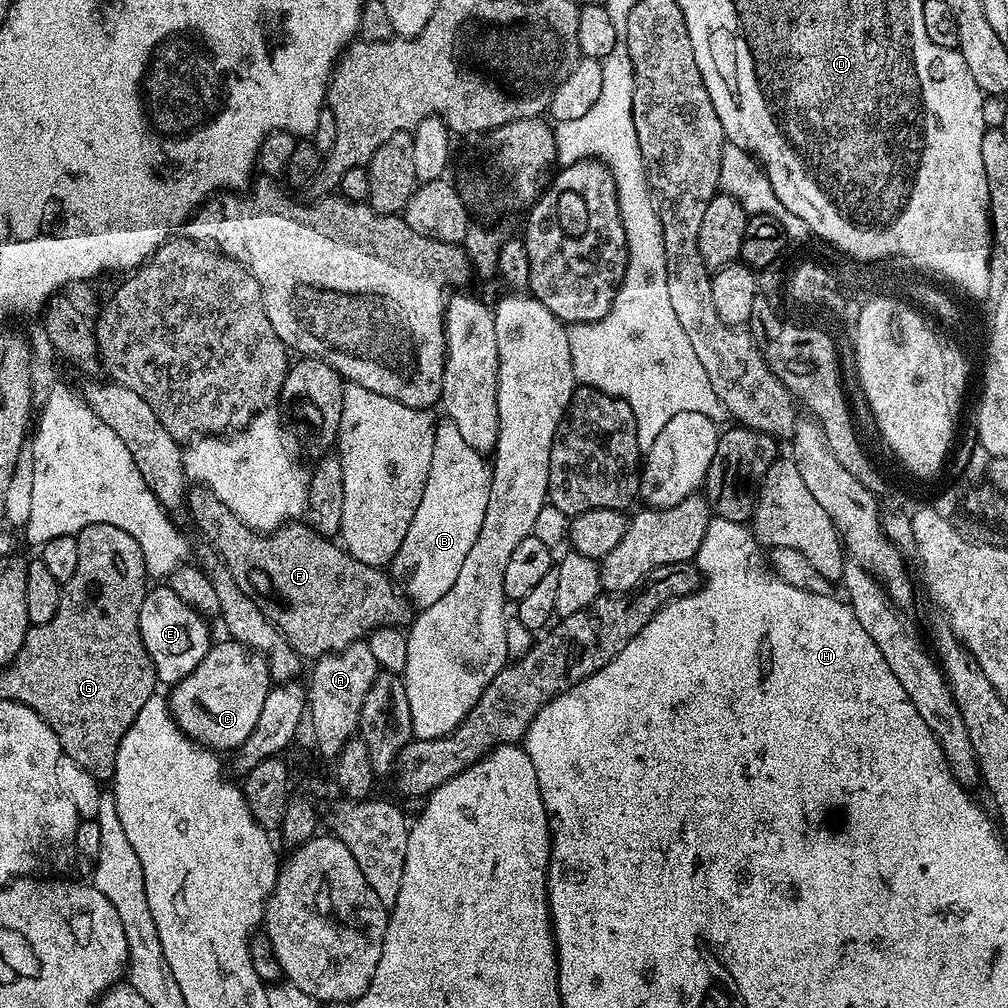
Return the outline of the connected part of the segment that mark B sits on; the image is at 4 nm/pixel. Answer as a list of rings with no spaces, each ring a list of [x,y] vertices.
[[[441,419],[436,425],[433,461],[421,501],[406,538],[390,563],[391,575],[398,580],[400,576],[404,595],[417,609],[438,602],[454,586],[454,578],[458,578],[458,570],[462,570],[462,562],[474,546],[482,518],[486,518],[491,481],[489,461],[458,434],[458,426],[452,420]]]

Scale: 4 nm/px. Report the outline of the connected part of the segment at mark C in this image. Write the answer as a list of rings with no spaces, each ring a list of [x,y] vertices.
[[[224,638],[221,644],[213,643],[202,660],[167,693],[168,708],[176,724],[191,740],[197,740],[206,748],[235,750],[258,724],[262,702],[270,687],[268,662],[259,651]]]

